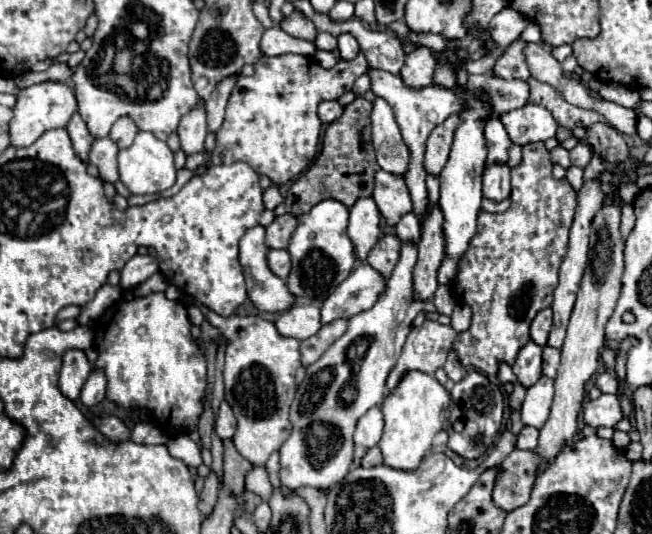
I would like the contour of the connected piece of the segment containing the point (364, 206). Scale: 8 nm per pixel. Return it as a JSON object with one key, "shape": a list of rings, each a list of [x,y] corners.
{"shape":[[[362,198],[350,208],[350,224],[348,224],[348,236],[354,244],[354,256],[356,260],[364,262],[370,254],[370,250],[376,246],[380,238],[380,212],[372,198]]]}

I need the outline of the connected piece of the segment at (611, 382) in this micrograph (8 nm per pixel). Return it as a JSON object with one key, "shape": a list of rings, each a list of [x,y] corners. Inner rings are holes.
{"shape":[[[604,372],[596,378],[596,388],[604,394],[616,394],[616,374],[614,372]]]}

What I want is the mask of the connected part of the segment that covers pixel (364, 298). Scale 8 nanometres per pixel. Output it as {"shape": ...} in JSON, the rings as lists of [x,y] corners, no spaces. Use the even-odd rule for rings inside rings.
{"shape":[[[360,264],[354,272],[324,300],[320,310],[322,324],[330,324],[338,318],[352,318],[366,308],[372,308],[378,296],[384,292],[386,280],[370,268],[370,264]]]}

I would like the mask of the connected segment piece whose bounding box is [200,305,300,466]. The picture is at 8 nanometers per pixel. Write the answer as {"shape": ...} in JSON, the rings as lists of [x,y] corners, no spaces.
{"shape":[[[201,305],[204,317],[228,340],[226,346],[226,402],[238,420],[234,446],[252,462],[252,466],[264,466],[268,456],[276,452],[290,436],[288,410],[296,394],[296,370],[300,366],[300,342],[278,334],[272,322],[258,316],[221,317]]]}

